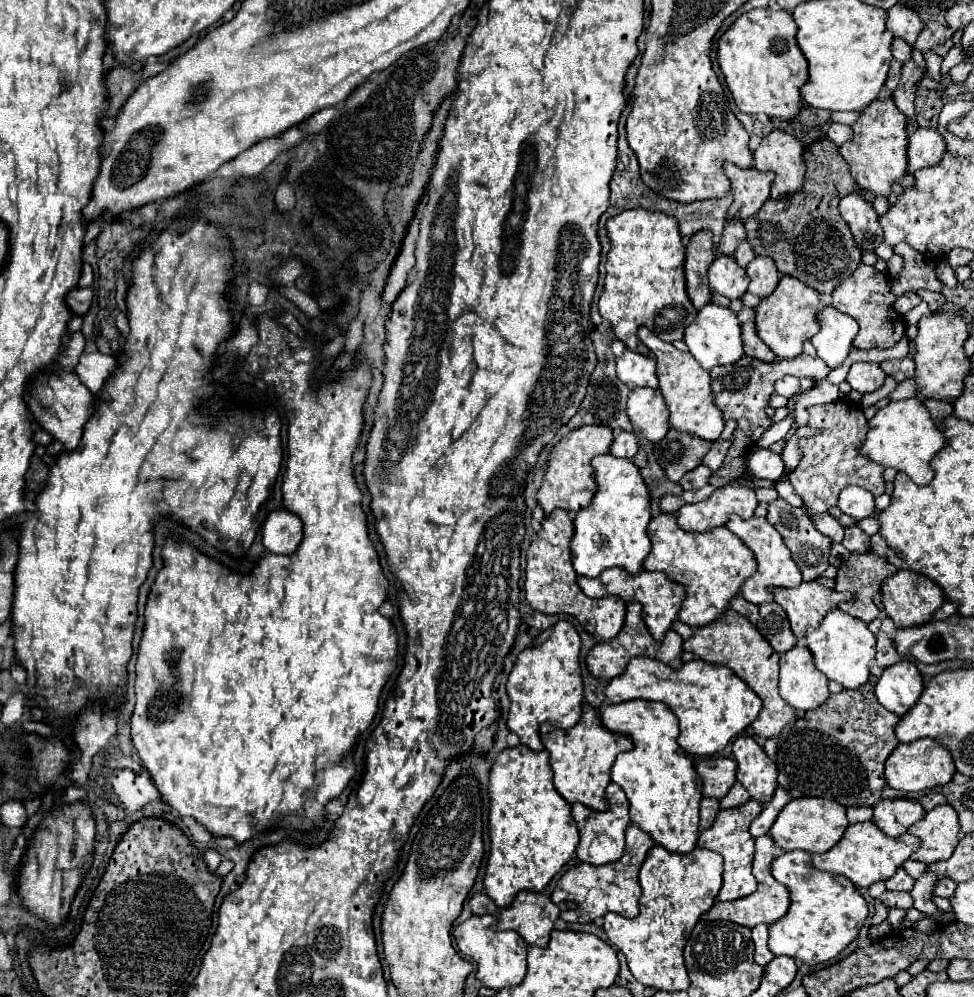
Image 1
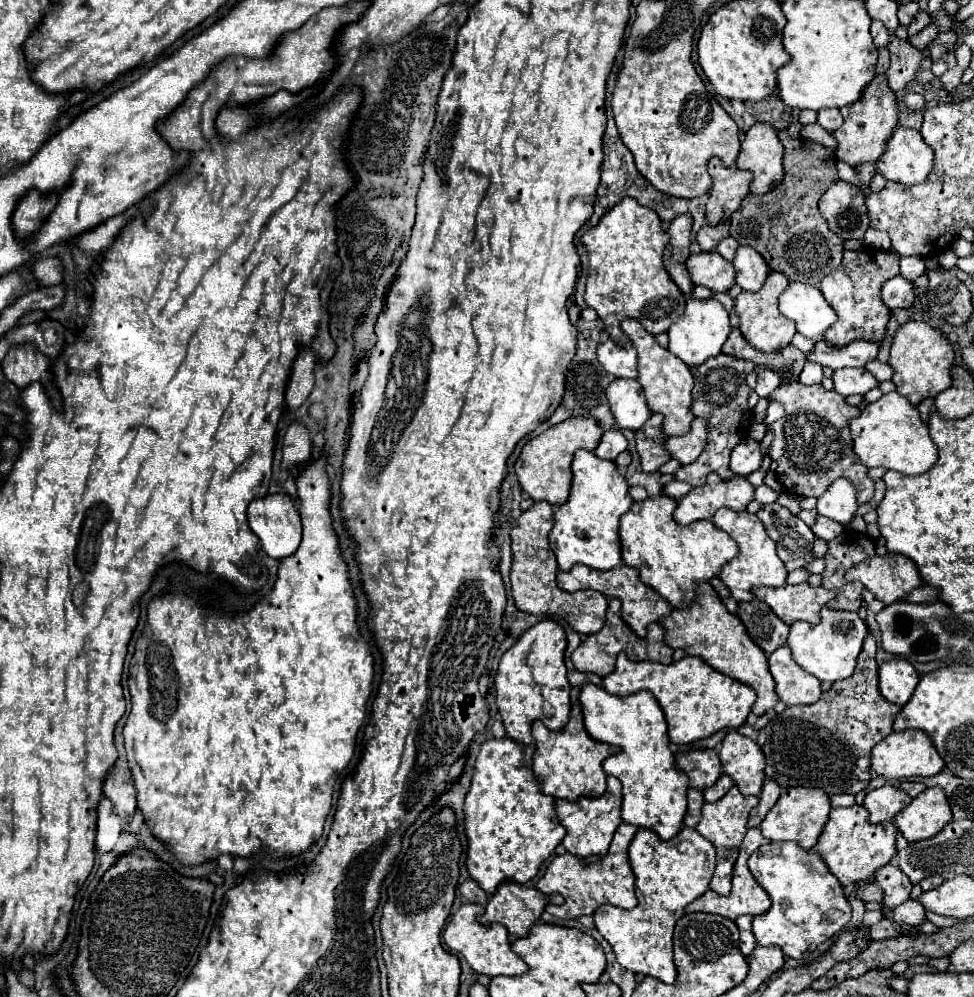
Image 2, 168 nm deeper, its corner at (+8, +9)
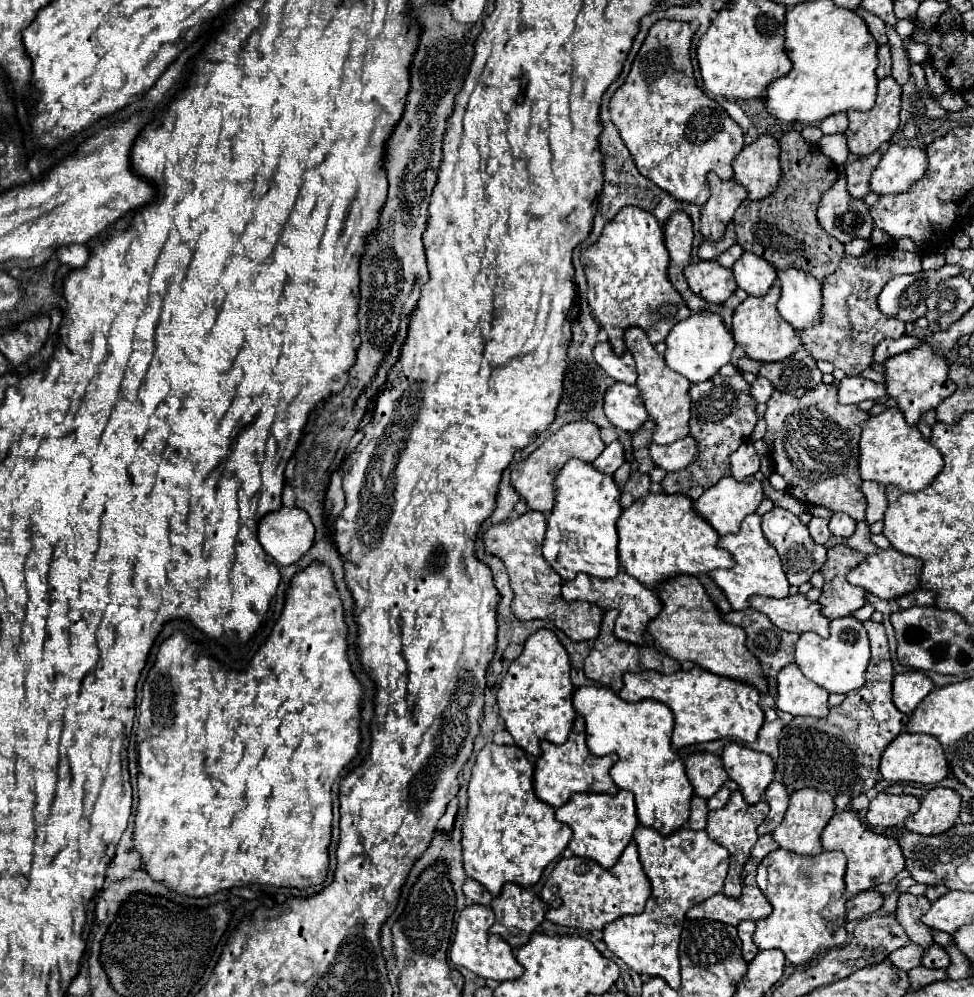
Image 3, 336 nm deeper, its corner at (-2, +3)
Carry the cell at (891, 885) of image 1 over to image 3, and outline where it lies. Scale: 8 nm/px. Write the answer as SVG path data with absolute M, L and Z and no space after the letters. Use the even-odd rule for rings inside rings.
M912 877L900 879L900 883L898 883L900 899L898 899L896 917L898 917L898 923L906 929L908 937L914 943L918 943L922 949L926 949L934 943L932 929L926 929L926 925L922 923L922 915L930 909L930 901L926 897L914 897L908 893L908 887L914 883L916 881Z

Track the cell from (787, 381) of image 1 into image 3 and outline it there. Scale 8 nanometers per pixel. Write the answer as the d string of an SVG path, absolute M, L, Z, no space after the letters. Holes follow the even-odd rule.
M756 377L756 381L750 385L750 395L756 403L766 403L770 399L772 391L774 391L774 387L764 377Z

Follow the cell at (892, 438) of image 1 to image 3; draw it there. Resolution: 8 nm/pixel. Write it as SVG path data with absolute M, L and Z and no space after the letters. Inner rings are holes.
M888 409L862 423L858 473L862 481L876 481L882 485L894 485L898 491L920 491L942 469L942 455L934 449L916 427L908 427L898 409Z

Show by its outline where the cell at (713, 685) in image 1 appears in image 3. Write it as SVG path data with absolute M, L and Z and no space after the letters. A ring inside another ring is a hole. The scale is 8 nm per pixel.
M692 667L692 671L678 671L672 675L662 675L656 671L628 673L624 675L620 697L630 703L636 703L640 699L656 699L666 703L672 709L676 721L672 733L674 747L686 747L724 737L752 743L756 741L756 735L764 723L764 711L760 709L760 691L754 685L714 675L702 667Z

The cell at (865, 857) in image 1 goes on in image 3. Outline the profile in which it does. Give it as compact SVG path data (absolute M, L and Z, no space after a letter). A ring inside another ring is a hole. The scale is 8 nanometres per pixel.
M856 811L836 813L830 819L830 823L824 827L824 831L820 835L820 841L822 841L822 847L826 851L834 851L834 849L844 851L844 855L848 859L846 879L844 881L846 881L846 891L850 895L872 889L872 887L876 887L880 883L888 883L890 879L894 879L904 869L904 857L902 857L902 849L900 849L898 841L894 841L890 837L870 833L860 823Z

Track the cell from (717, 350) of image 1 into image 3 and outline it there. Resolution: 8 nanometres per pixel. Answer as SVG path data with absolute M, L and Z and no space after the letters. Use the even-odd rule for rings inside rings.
M702 311L690 315L688 319L672 327L672 331L666 337L664 361L672 371L680 373L690 383L700 383L700 381L708 381L712 375L720 371L722 365L732 361L734 345L736 343L732 339L732 333L724 327L722 317L710 311Z

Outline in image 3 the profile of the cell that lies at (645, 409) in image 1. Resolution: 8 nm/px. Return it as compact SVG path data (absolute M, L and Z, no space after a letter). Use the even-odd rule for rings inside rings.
M614 383L606 389L604 413L614 427L628 433L634 433L634 429L648 419L642 399L638 397L638 387L626 383Z

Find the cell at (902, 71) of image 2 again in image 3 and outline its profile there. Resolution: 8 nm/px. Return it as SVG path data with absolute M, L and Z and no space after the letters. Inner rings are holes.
M886 25L886 35L888 35L888 45L892 53L892 77L904 85L910 79L910 59L902 47L900 35L894 31L892 25Z

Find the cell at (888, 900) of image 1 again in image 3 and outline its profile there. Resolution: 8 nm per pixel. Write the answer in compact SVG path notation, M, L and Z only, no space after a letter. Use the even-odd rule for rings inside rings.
M872 889L856 893L846 903L846 921L854 921L854 919L862 919L866 915L872 915L874 911L878 911L882 907L882 901L884 901L884 897Z

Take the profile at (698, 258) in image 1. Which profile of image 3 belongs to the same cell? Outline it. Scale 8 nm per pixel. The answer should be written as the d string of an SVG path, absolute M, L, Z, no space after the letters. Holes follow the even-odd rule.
M682 211L672 213L664 225L664 243L670 253L668 279L678 293L688 291L686 279L682 279L682 269L690 263L692 237L694 237L694 233L692 233L690 217L686 217L686 213L682 213Z

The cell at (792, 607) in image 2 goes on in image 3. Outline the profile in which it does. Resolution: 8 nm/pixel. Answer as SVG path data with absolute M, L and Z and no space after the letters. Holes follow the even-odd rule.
M790 595L786 599L770 599L770 597L750 597L750 607L768 615L770 621L784 629L794 633L806 633L814 631L820 637L828 637L828 625L830 621L822 617L818 603L810 603L804 595Z

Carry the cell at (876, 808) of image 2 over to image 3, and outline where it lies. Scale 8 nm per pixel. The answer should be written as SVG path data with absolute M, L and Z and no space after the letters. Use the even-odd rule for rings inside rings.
M878 793L870 801L868 809L868 823L874 827L900 827L906 817L914 815L914 811L920 807L920 799L914 795L888 795Z

